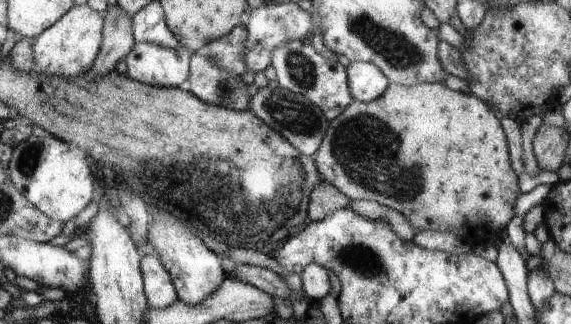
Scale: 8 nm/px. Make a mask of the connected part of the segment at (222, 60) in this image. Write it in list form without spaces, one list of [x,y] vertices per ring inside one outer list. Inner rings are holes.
[[[246,26],[236,27],[231,34],[209,44],[208,56],[219,67],[241,76],[248,70],[244,56],[247,38]]]

